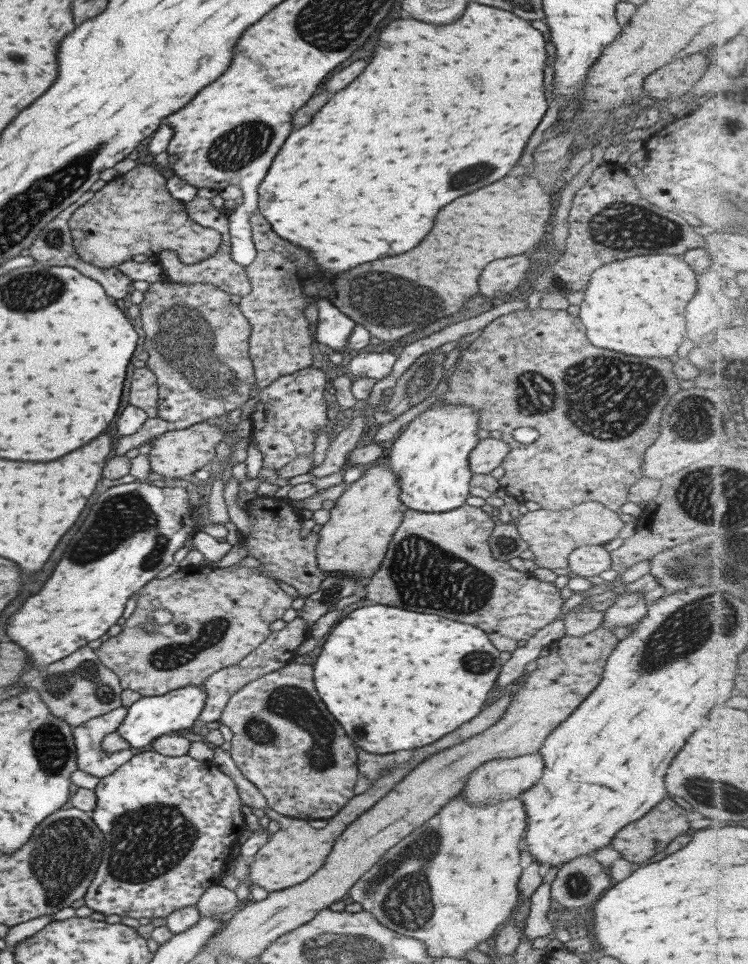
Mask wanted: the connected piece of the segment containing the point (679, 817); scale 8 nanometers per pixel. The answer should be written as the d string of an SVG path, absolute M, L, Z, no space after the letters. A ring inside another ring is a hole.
M661 800L641 820L635 820L633 824L627 824L625 828L621 828L621 832L617 832L617 836L611 838L610 846L619 852L621 859L625 859L627 862L641 862L641 860L647 860L649 856L661 852L669 844L669 840L673 840L677 834L694 829L687 828L687 826L691 826L691 822L692 820L685 818L685 810L679 804L675 804L671 800ZM671 820L673 820L673 830L671 830Z

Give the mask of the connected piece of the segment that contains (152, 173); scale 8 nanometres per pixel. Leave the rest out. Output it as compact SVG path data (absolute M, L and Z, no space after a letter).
M142 163L107 181L90 200L77 205L68 225L74 252L99 268L116 267L135 255L152 258L163 250L172 250L184 264L196 264L212 256L221 244L219 233L197 225L186 214L185 203L165 191L161 172Z

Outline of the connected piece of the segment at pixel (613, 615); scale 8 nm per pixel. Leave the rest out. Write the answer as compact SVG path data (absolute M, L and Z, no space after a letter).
M617 592L611 606L603 611L600 627L611 632L613 628L633 626L645 616L646 606L646 601L641 592Z

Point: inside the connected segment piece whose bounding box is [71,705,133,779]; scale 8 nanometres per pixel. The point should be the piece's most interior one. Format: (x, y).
(87, 738)

